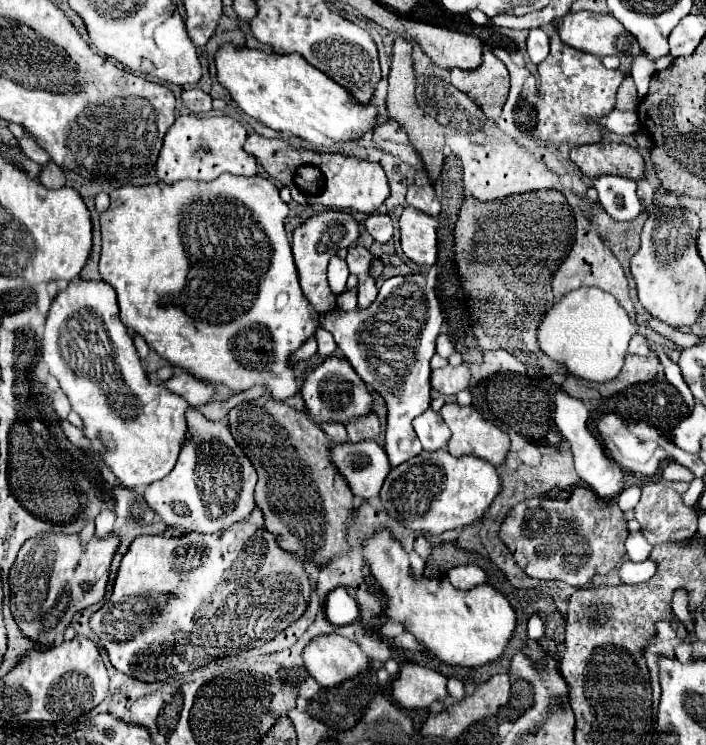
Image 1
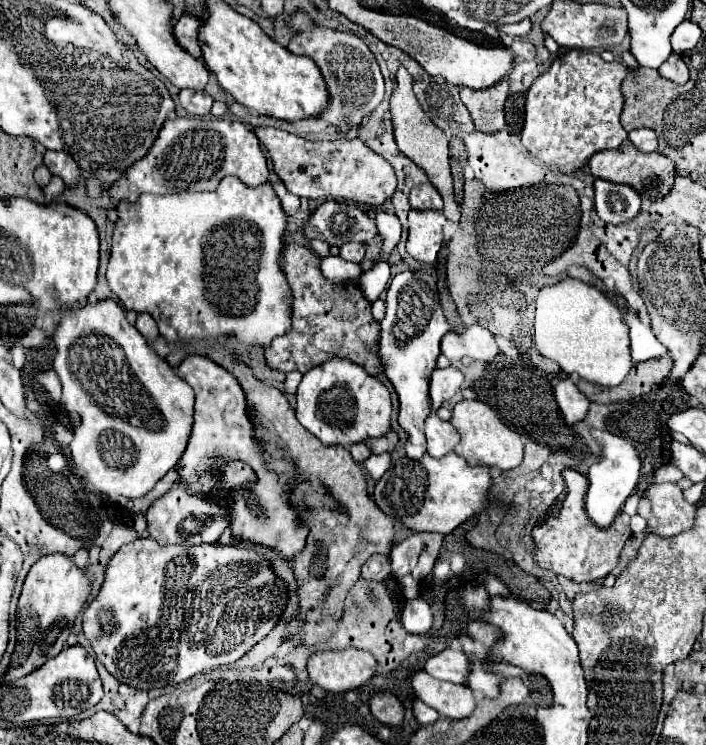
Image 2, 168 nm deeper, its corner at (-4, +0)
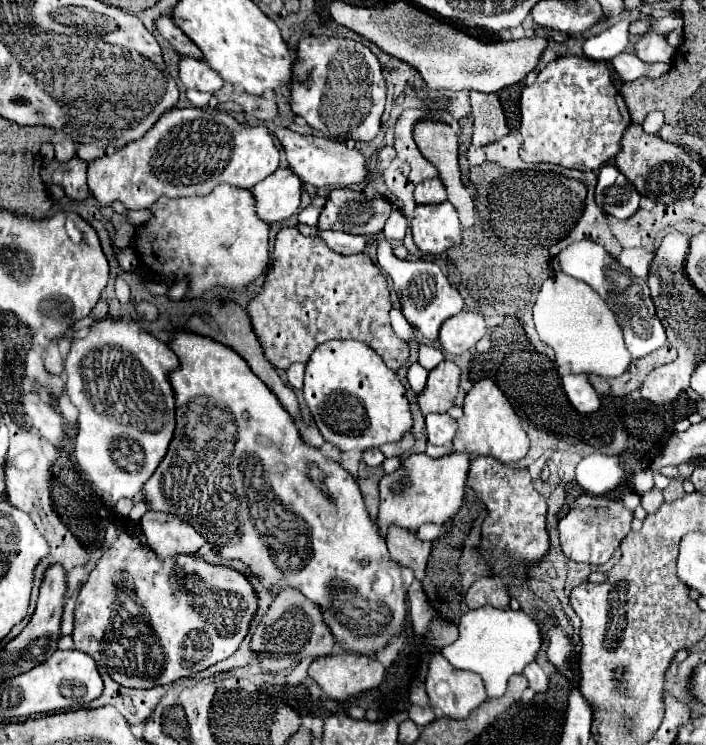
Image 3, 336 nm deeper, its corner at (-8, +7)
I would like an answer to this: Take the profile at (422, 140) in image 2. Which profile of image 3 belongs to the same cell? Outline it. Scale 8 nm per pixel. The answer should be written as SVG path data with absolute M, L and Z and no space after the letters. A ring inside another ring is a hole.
M418 122L416 128L414 128L414 140L416 140L422 156L426 160L430 160L436 166L436 170L440 172L440 180L446 186L446 192L448 192L448 202L458 210L462 226L472 228L474 222L476 222L476 206L474 206L472 196L468 194L468 190L462 186L462 180L460 180L458 138L456 138L454 130L448 124L442 124L442 122Z

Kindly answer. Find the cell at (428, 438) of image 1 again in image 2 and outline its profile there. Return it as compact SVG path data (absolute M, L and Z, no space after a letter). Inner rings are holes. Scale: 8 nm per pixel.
M432 413L426 419L426 439L428 439L428 453L432 457L444 457L458 445L460 435L448 421L442 421L436 413Z

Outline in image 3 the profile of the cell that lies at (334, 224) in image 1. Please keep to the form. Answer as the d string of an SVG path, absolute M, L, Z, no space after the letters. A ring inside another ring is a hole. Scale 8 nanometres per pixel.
M336 188L328 196L328 202L318 220L318 228L374 236L384 228L390 212L392 202L386 198L366 198L364 192Z

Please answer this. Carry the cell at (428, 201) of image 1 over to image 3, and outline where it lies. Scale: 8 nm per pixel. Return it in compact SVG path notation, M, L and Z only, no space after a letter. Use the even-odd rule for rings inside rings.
M440 178L424 180L416 186L414 198L416 198L416 204L440 204L446 200L444 184L440 182Z

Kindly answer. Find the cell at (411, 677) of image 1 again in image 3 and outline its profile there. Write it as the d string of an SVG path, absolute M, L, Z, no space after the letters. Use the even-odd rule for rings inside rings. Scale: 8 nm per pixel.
M432 650L432 656L430 656L430 670L426 676L426 692L428 692L432 706L442 716L448 716L454 720L466 720L466 716L470 716L470 712L474 708L478 708L488 698L482 678L478 674L462 672L462 670L454 668L450 662L446 662L446 658L438 650Z

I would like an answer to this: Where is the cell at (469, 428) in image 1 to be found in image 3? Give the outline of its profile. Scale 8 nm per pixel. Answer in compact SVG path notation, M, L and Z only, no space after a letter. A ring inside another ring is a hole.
M490 378L478 380L472 386L472 390L466 394L464 416L458 420L458 432L452 444L454 444L454 450L458 452L468 452L470 456L490 454L504 464L522 460L530 448L528 434L522 430L518 414L514 412L504 392Z

